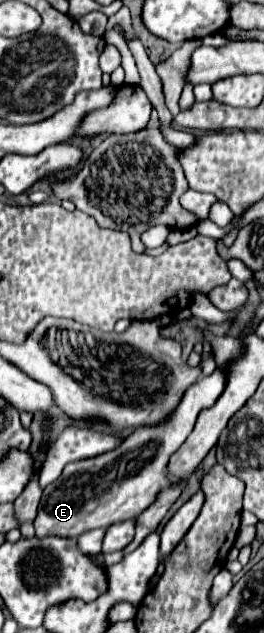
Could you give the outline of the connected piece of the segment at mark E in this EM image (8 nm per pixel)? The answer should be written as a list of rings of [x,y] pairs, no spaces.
[[[217,367],[209,377],[199,377],[183,393],[179,407],[175,407],[173,415],[167,417],[167,423],[159,423],[159,427],[137,427],[117,449],[67,465],[61,477],[43,489],[35,517],[35,533],[39,537],[57,535],[73,539],[87,529],[109,527],[113,523],[133,519],[139,515],[139,511],[145,511],[151,503],[155,503],[159,491],[173,483],[167,473],[171,455],[193,431],[197,415],[219,399],[225,383],[227,367]]]

